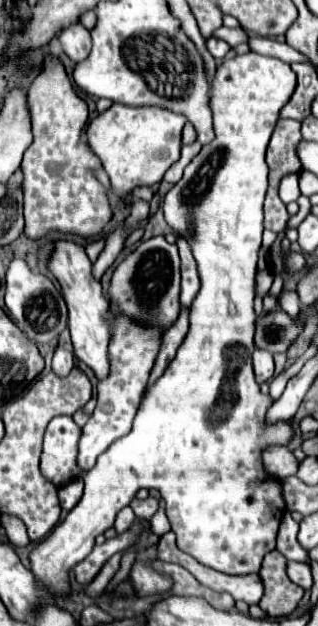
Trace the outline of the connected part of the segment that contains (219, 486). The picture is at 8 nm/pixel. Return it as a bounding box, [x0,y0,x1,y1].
[29,51,295,599]

